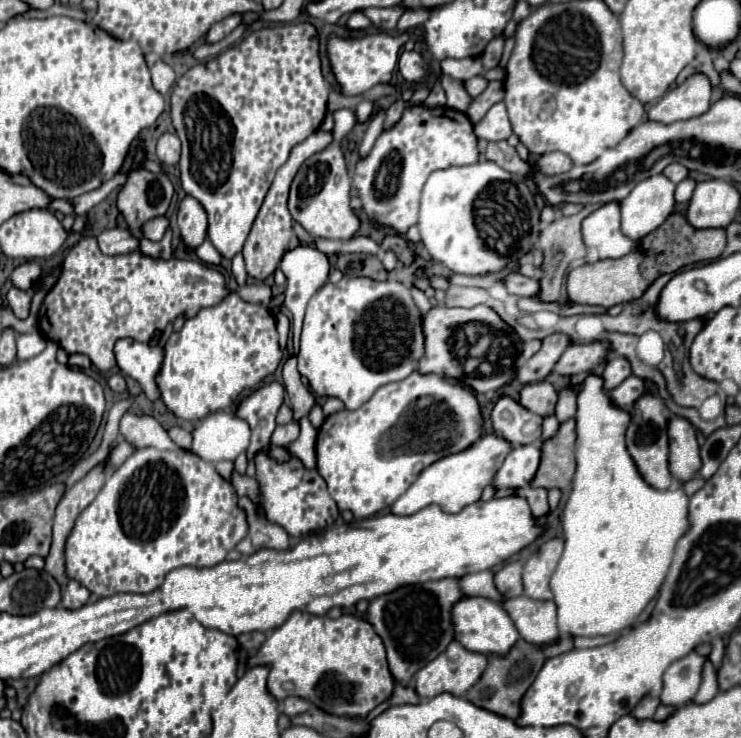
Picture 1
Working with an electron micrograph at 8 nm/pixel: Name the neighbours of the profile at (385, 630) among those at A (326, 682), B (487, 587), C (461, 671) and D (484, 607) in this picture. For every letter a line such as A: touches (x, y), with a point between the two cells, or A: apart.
A: touches (381, 644)
B: touches (461, 589)
C: touches (434, 658)
D: touches (452, 616)

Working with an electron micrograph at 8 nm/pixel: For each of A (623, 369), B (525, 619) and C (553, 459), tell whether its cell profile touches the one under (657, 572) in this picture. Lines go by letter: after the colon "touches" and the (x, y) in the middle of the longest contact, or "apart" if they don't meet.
A: touches (602, 385)
B: touches (556, 622)
C: touches (575, 453)

